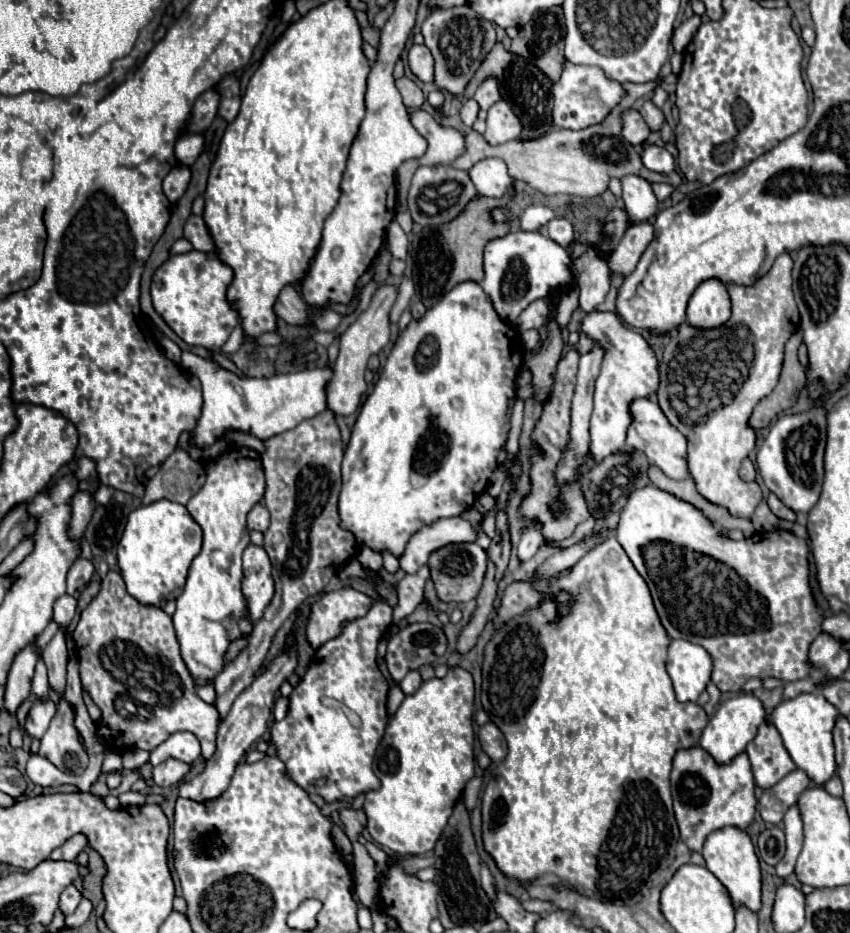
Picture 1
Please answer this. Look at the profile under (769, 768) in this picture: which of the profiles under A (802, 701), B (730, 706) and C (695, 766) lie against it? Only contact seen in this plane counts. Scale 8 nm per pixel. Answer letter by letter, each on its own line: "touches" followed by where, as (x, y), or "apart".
A: touches (783, 744)
B: touches (755, 736)
C: touches (750, 768)

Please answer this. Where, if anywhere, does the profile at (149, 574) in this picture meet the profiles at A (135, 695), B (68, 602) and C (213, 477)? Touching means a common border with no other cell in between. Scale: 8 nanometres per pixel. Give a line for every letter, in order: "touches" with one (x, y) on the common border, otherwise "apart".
A: touches (133, 596)
B: apart
C: touches (197, 554)

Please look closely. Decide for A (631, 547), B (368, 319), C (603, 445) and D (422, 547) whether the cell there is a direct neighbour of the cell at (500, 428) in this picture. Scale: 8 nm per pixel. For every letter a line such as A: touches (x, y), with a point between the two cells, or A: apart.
A: apart
B: touches (360, 405)
C: apart
D: touches (424, 527)

